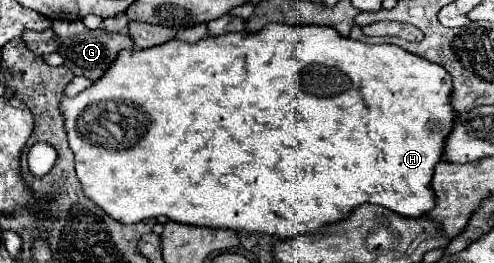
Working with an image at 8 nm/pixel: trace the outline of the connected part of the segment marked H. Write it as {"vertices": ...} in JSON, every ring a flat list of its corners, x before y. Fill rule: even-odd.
{"vertices":[[280,23,264,25,258,33,228,33,222,37,206,37,194,45,172,39,160,47,122,51,112,67,92,87,68,99,62,97,60,109,66,119,68,143,74,151,74,165,84,193,98,203,112,219,120,223,138,223,150,217,168,217,170,221,276,235,282,239,296,235,310,235,320,227,346,219,356,207,364,203,386,207,402,217,424,217,434,207,432,175,434,167,444,157,444,139,454,127,456,111,450,105,452,77,444,67,428,63,396,45,366,45,362,41,340,37,332,27,306,25,290,27]]}

